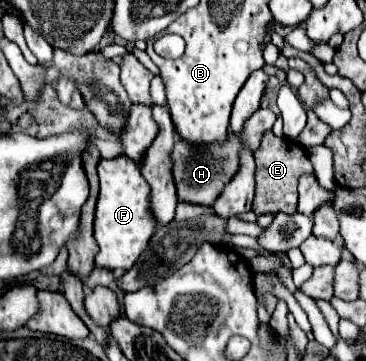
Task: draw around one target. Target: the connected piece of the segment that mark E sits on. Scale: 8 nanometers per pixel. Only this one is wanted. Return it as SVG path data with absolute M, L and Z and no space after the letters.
M271 131L265 133L259 149L255 151L255 161L257 161L257 189L255 189L255 199L253 199L253 211L257 215L263 213L295 213L297 211L297 181L299 175L313 173L313 165L301 145L295 141L283 137L275 137Z

